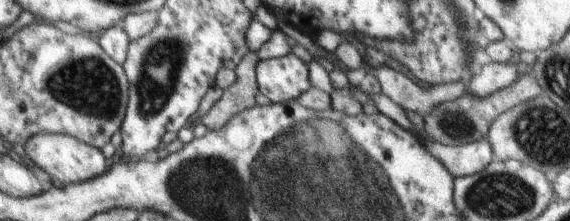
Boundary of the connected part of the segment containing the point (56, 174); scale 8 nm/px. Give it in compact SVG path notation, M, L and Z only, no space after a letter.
M41 132L40 135L29 139L24 148L29 159L37 167L44 170L52 180L59 180L64 185L84 183L107 172L107 158L103 156L102 151L70 135Z

